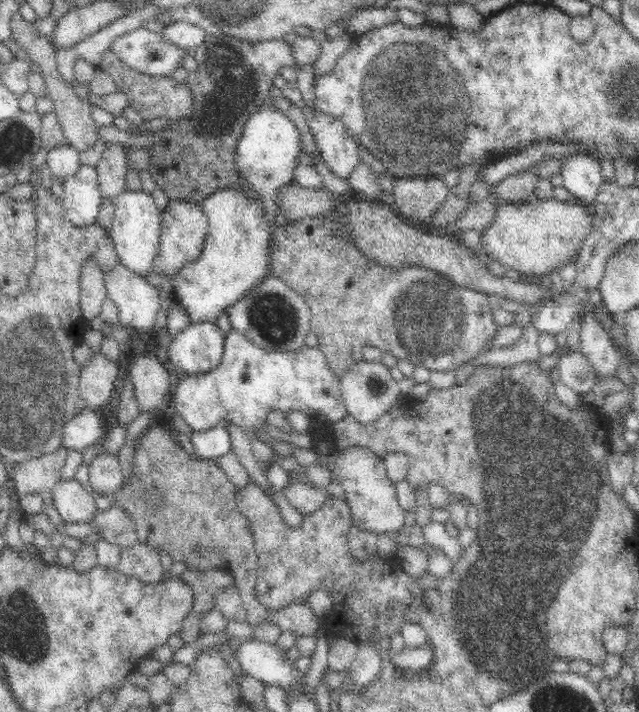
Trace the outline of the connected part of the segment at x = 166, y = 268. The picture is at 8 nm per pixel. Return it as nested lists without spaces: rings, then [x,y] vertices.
[[[181,198],[170,199],[162,210],[158,252],[152,260],[151,270],[157,275],[170,278],[184,265],[194,262],[200,256],[200,249],[204,246],[207,232],[207,216],[200,201]]]

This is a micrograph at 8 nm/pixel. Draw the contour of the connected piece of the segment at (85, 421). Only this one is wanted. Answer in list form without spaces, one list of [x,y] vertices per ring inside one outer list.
[[[86,408],[61,426],[59,442],[61,448],[81,452],[97,442],[103,432],[105,427],[100,424],[98,414]]]

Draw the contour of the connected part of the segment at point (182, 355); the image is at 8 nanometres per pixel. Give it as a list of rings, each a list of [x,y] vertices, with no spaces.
[[[216,321],[190,323],[188,328],[172,339],[167,353],[175,370],[199,375],[220,366],[224,342],[225,334]]]

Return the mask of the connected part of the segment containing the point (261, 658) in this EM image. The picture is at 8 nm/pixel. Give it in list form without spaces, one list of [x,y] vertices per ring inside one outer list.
[[[253,636],[240,640],[235,658],[243,673],[250,674],[264,684],[276,684],[284,692],[299,683],[303,675],[293,671],[293,662],[285,659],[284,652],[278,650],[277,644],[264,642]]]

